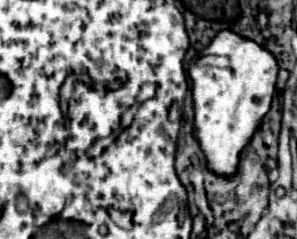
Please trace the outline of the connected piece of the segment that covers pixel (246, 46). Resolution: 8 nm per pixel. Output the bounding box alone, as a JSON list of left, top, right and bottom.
[188,29,278,179]

